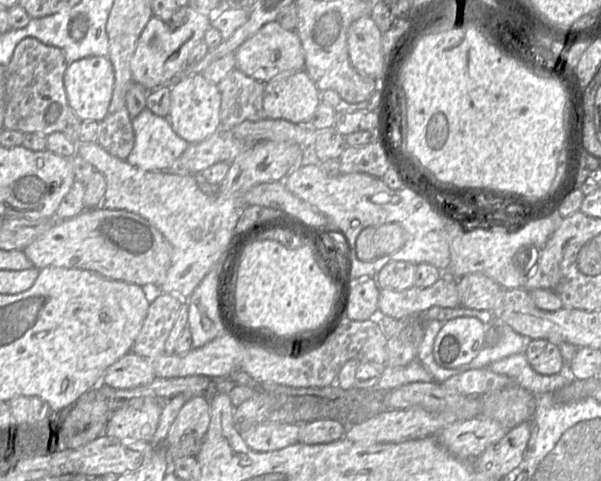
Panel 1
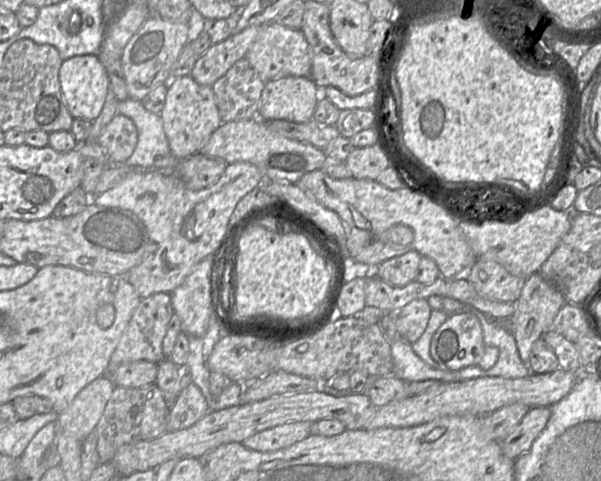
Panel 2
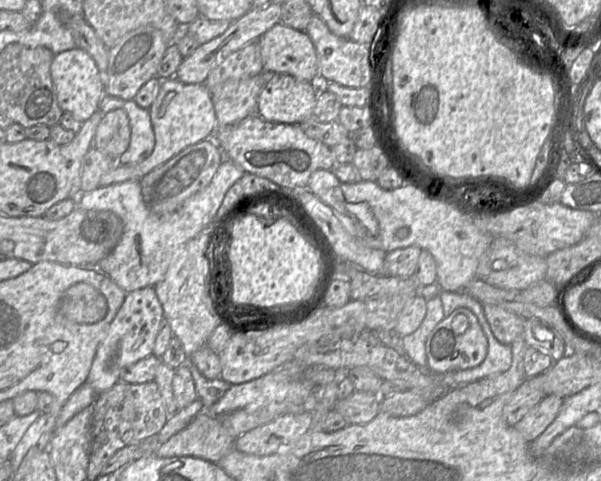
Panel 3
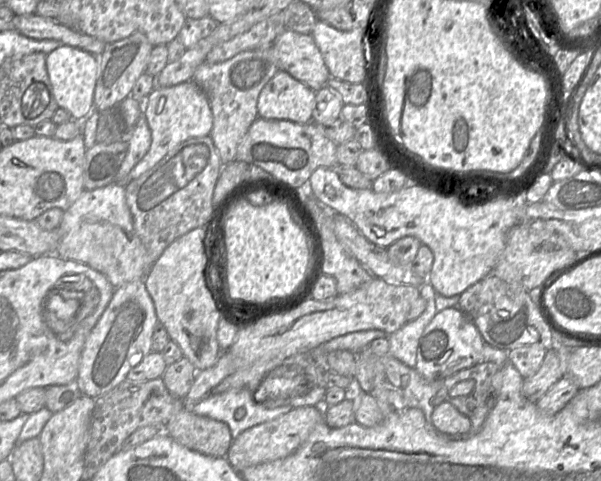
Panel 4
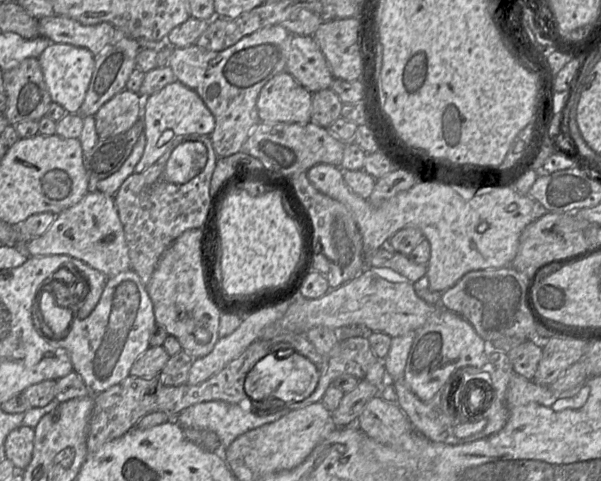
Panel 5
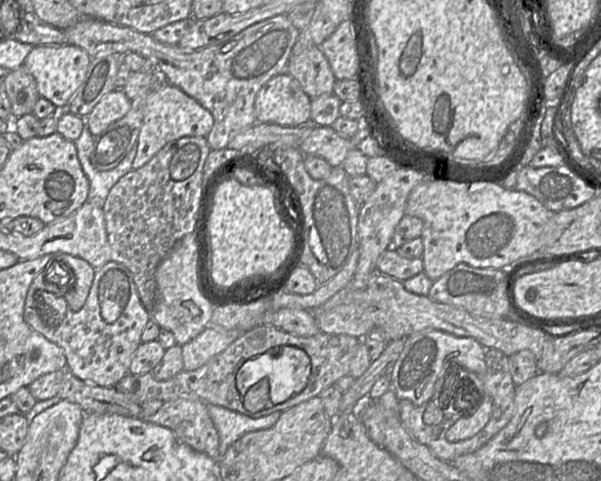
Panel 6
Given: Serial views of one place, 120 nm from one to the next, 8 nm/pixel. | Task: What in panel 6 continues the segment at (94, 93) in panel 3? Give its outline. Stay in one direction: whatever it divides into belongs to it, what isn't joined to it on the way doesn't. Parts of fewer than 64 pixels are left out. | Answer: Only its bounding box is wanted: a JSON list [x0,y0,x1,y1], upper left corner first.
[23,43,91,109]

